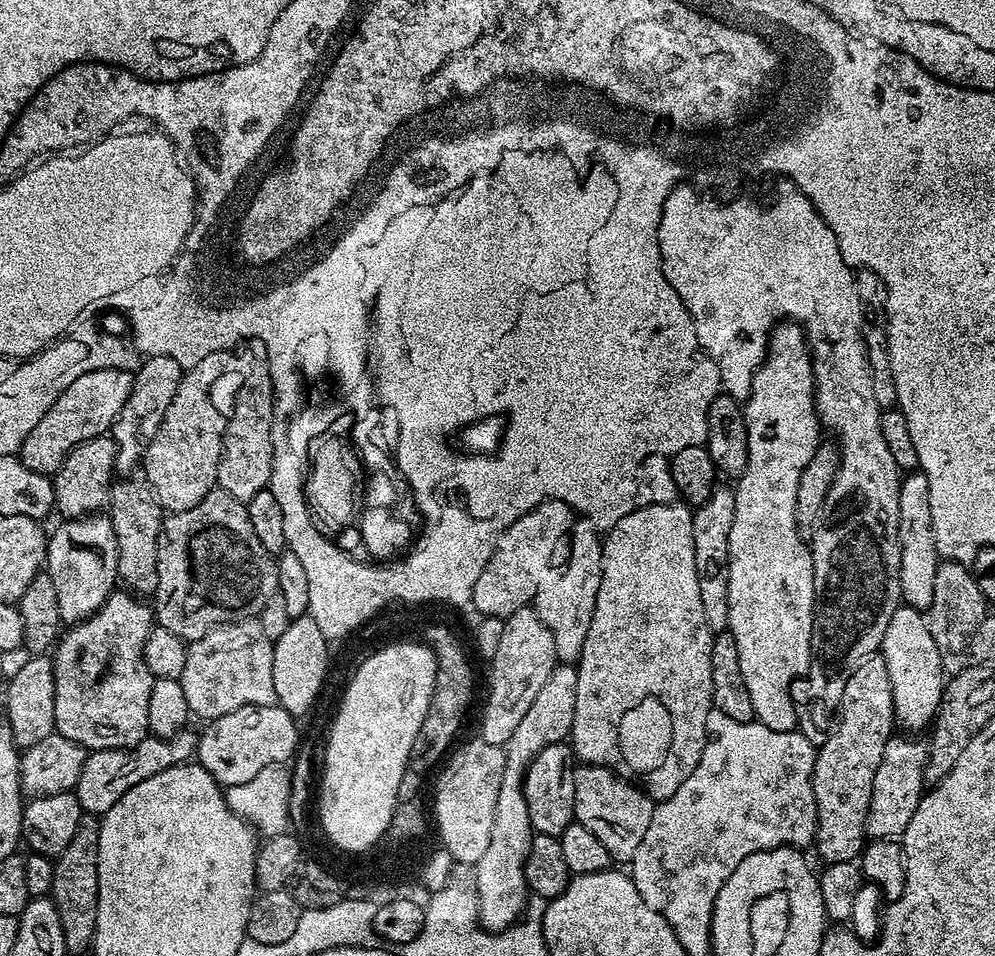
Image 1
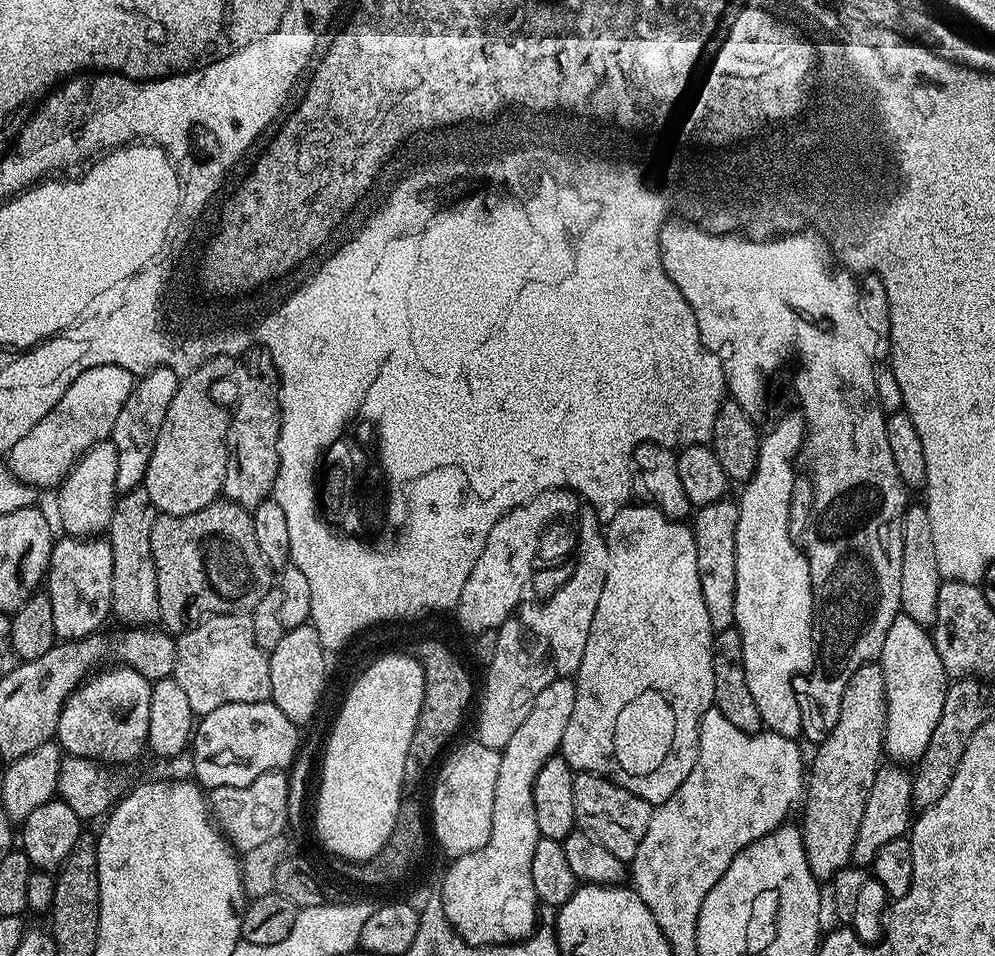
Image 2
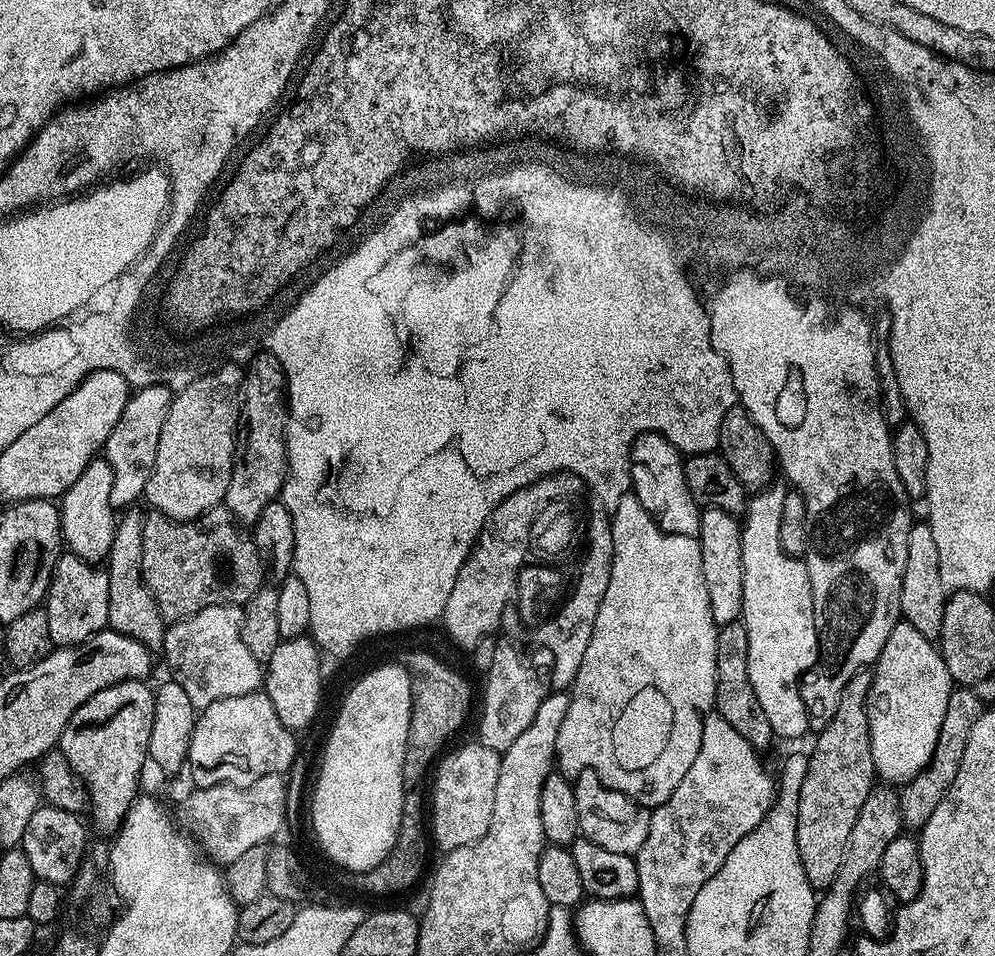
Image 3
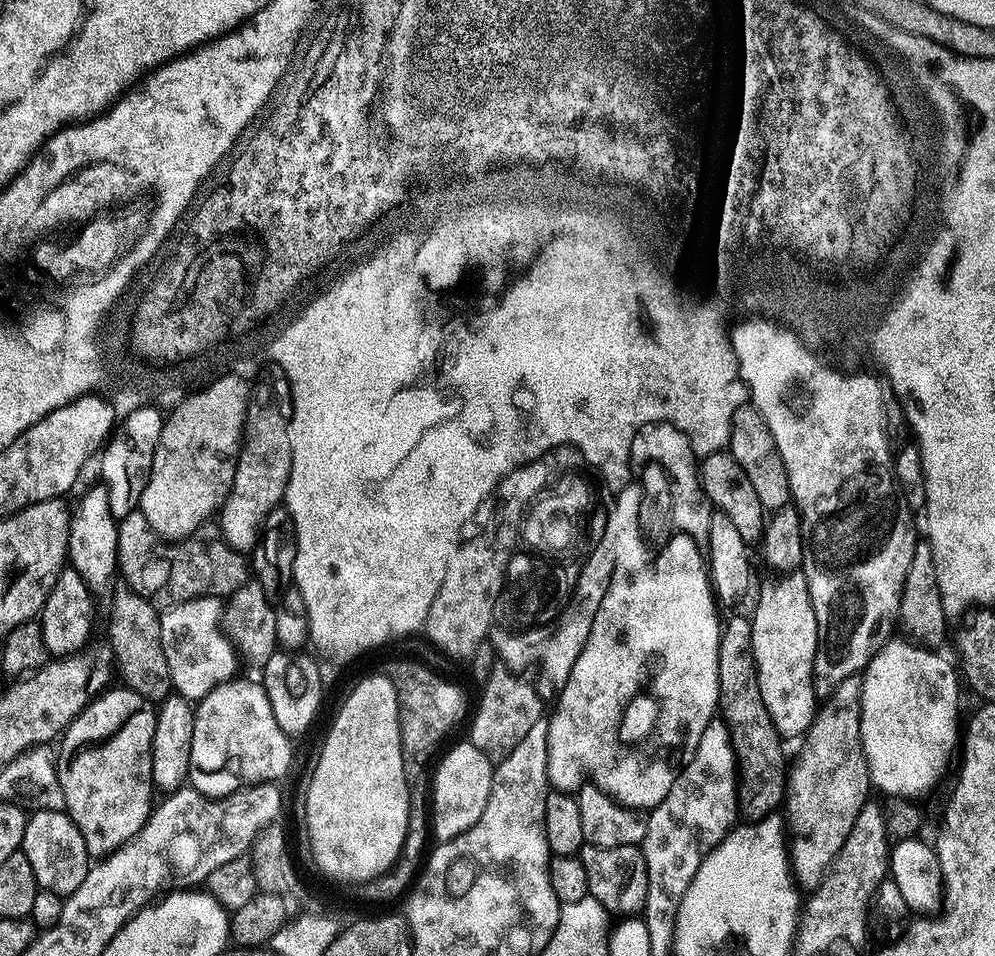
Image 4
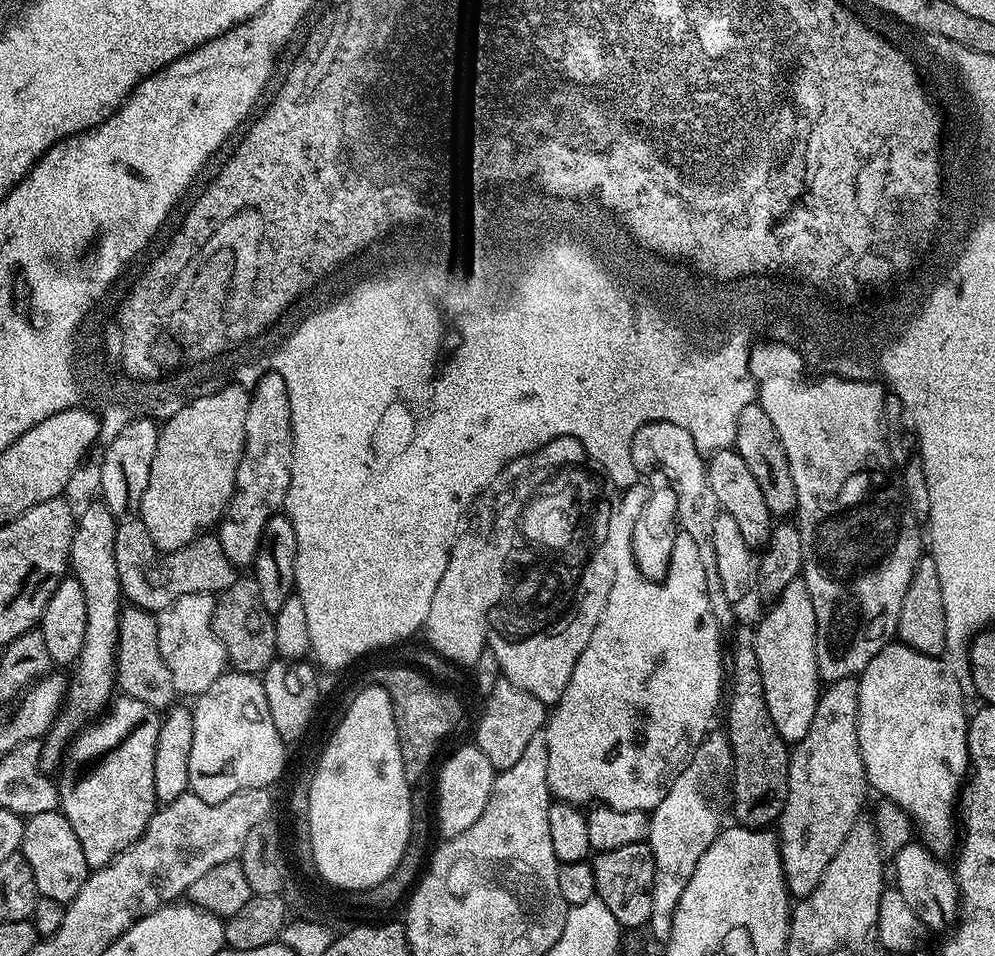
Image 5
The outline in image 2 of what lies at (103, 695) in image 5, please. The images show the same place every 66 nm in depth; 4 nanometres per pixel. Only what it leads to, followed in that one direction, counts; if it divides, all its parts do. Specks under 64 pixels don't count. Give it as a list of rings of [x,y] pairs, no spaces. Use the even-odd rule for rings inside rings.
[[[111,439],[98,442],[68,471],[68,477],[58,486],[56,512],[67,535],[96,538],[107,533],[110,518],[118,499],[116,475],[118,474],[118,450]]]

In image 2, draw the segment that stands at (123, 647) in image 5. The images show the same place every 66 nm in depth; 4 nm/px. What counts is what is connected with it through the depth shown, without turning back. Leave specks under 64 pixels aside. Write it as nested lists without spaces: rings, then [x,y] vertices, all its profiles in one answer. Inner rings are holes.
[[[139,487],[133,488],[131,492],[123,493],[123,495],[117,499],[116,505],[114,506],[114,514],[110,518],[110,526],[106,533],[106,539],[114,554],[114,590],[112,591],[111,615],[115,617],[115,619],[117,616],[122,623],[126,624],[124,626],[152,626],[160,619],[160,607],[158,606],[158,578],[156,577],[156,567],[154,566],[154,554],[150,550],[150,530],[154,530],[154,522],[156,521],[157,515],[158,513],[154,506],[154,502],[150,502],[150,494],[146,494],[143,487]]]

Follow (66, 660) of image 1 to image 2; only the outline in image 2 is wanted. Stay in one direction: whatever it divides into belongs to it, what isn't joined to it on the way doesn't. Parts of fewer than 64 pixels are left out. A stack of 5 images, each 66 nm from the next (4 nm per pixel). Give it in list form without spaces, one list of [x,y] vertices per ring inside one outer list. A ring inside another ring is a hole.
[[[105,667],[89,675],[75,692],[68,695],[55,735],[67,755],[85,756],[87,760],[121,766],[138,759],[140,751],[145,751],[150,730],[152,684],[132,668],[115,667]]]

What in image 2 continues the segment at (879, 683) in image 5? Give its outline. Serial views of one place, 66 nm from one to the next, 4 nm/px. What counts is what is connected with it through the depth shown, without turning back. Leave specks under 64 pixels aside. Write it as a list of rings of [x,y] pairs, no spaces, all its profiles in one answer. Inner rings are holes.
[[[903,614],[890,622],[878,663],[884,675],[888,707],[884,723],[884,752],[892,755],[889,757],[893,761],[908,766],[929,751],[930,734],[934,734],[934,726],[938,726],[938,718],[942,718],[942,702],[946,702],[950,677],[942,666],[942,658],[938,658],[929,629]]]

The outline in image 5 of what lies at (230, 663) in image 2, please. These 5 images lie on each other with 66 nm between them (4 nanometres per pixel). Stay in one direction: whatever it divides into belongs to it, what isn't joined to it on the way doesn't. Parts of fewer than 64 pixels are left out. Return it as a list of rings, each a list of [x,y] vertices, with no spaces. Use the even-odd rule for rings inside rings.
[[[211,592],[186,594],[156,616],[158,650],[174,678],[174,686],[181,697],[195,698],[223,676],[226,657],[222,642],[212,629],[212,615],[216,609],[216,596]]]

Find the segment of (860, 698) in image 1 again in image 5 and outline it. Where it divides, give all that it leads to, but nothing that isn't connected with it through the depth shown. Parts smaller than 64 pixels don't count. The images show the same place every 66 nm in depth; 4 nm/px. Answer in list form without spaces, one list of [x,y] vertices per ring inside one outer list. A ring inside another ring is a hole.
[[[855,676],[831,681],[820,693],[818,706],[814,710],[814,718],[810,722],[810,730],[806,738],[799,740],[790,752],[788,797],[784,812],[778,821],[778,839],[784,885],[796,898],[809,896],[814,886],[818,886],[826,866],[830,866],[830,858],[834,858],[834,854],[838,854],[838,846],[846,842],[846,834],[850,834],[850,826],[854,826],[854,822],[861,819],[863,812],[860,811],[864,808],[864,795],[870,792],[868,775],[858,746],[859,693],[860,681]]]

